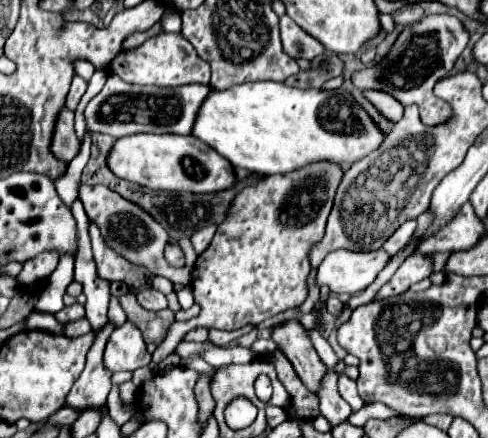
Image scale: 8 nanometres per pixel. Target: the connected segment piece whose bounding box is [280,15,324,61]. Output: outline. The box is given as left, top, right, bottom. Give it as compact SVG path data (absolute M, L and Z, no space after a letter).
M288 15L280 17L280 35L282 35L282 47L286 55L292 59L308 59L324 53L324 47L320 41L316 41L312 35L308 35L304 29L300 29Z

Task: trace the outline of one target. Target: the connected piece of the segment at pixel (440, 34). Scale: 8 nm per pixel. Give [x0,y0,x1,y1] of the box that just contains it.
[352,15,470,127]

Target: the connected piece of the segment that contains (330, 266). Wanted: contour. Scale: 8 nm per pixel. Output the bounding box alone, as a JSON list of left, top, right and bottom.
[316,249,390,293]

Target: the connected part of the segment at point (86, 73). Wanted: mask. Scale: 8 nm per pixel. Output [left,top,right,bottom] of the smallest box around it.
[74,59,96,81]

